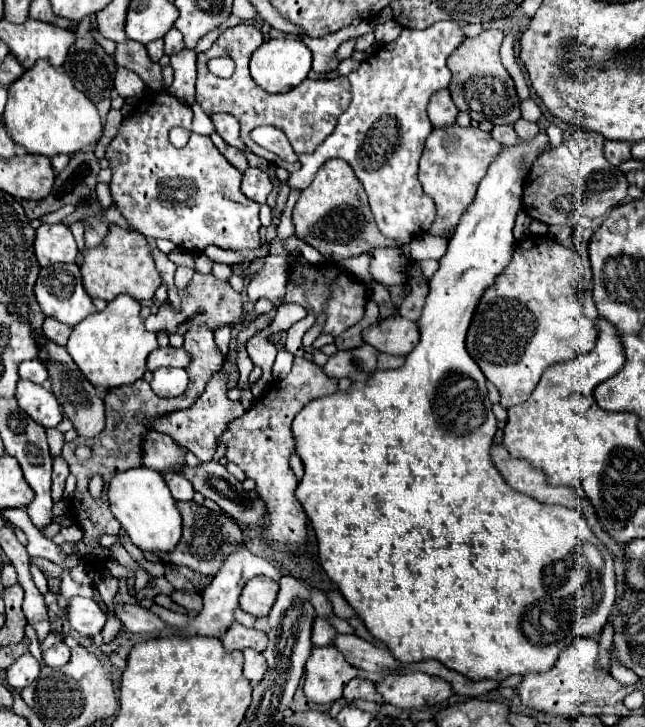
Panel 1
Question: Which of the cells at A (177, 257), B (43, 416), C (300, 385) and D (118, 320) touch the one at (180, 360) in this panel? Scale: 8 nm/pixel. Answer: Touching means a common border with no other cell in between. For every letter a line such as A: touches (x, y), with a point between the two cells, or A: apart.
A: apart
B: apart
C: apart
D: touches (146, 360)

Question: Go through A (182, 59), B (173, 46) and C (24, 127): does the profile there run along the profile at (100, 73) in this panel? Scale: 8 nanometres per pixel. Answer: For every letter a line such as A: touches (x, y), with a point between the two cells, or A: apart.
A: apart
B: apart
C: touches (78, 88)

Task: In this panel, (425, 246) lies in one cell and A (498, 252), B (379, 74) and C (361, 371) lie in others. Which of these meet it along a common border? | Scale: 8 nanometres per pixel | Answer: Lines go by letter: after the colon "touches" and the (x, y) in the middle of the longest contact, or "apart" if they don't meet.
A: touches (446, 249)
B: touches (415, 237)
C: apart

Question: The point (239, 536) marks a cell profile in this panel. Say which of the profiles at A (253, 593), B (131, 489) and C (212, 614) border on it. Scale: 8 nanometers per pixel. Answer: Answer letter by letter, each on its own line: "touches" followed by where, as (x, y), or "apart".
A: apart
B: touches (181, 531)
C: touches (227, 556)

